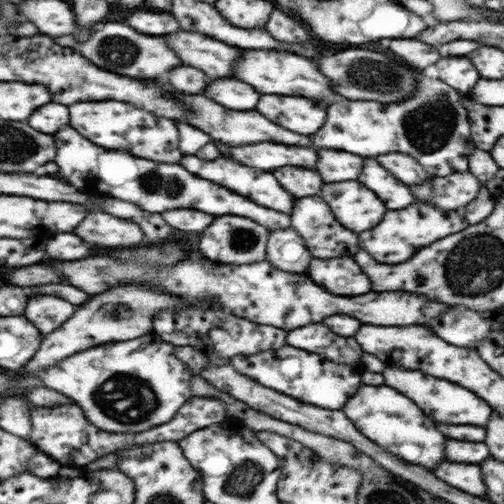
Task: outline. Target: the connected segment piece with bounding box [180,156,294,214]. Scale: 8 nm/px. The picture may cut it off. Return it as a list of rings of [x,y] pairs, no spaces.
[[[186,156],[186,158],[182,158],[180,164],[186,166],[186,170],[194,170],[194,174],[198,174],[198,178],[210,178],[210,182],[218,182],[220,186],[230,186],[230,190],[238,190],[238,194],[246,194],[246,198],[254,198],[254,202],[262,202],[262,206],[281,211],[283,214],[290,214],[290,210],[292,210],[294,196],[288,194],[270,172],[262,172],[262,170],[244,166],[240,162],[234,162],[232,158],[216,158],[216,160],[206,162],[196,156]]]

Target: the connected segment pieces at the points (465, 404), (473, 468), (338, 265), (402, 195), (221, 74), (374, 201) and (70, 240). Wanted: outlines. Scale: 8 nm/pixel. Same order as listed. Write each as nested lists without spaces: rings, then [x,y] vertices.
[[[386,368],[382,374],[386,380],[386,386],[390,386],[408,398],[412,398],[414,404],[422,408],[424,414],[428,414],[433,422],[438,421],[449,425],[454,423],[472,424],[472,426],[482,427],[489,424],[492,416],[490,406],[482,398],[478,398],[474,392],[470,392],[458,384],[452,384],[448,380],[442,380],[442,378],[426,376],[418,370],[404,370],[404,368]]]
[[[446,460],[432,470],[444,482],[468,494],[486,498],[487,487],[482,467],[476,464],[456,463]]]
[[[348,256],[330,260],[314,258],[308,266],[308,274],[314,282],[322,282],[326,290],[334,290],[338,296],[360,296],[372,290],[368,276]]]
[[[366,158],[366,168],[358,180],[366,182],[366,186],[370,186],[376,194],[382,194],[382,198],[386,198],[386,206],[390,206],[390,210],[400,210],[416,201],[410,188],[406,184],[402,184],[400,180],[396,180],[390,172],[386,172],[382,168],[381,162],[374,158]]]
[[[196,32],[168,34],[170,46],[186,66],[204,70],[210,78],[234,78],[234,64],[240,60],[240,48],[212,40]]]
[[[330,182],[322,190],[322,198],[336,220],[352,232],[374,228],[386,212],[384,202],[360,182]]]
[[[54,232],[50,240],[44,242],[44,250],[48,258],[54,260],[80,260],[96,254],[94,250],[90,252],[90,246],[82,242],[76,234],[70,232]]]

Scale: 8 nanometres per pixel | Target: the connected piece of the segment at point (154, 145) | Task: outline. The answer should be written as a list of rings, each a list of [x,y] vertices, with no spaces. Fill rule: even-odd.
[[[76,102],[70,106],[70,126],[80,134],[86,134],[90,142],[106,146],[106,150],[130,150],[130,154],[138,154],[140,158],[168,164],[176,164],[182,158],[176,122],[136,108],[128,102]]]

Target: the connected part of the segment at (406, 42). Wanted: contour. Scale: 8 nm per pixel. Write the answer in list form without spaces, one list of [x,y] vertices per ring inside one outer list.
[[[394,38],[390,40],[390,49],[394,54],[402,56],[408,66],[416,68],[428,68],[430,64],[434,64],[436,60],[440,60],[440,52],[436,46],[424,44],[420,40],[412,40],[412,38]]]

